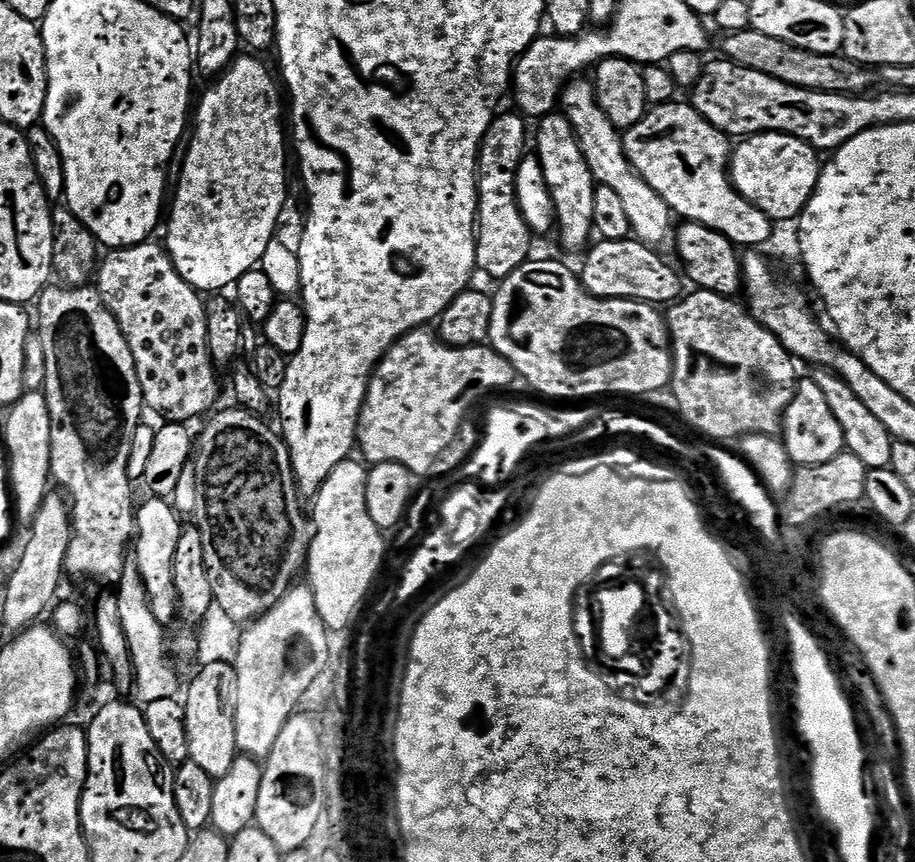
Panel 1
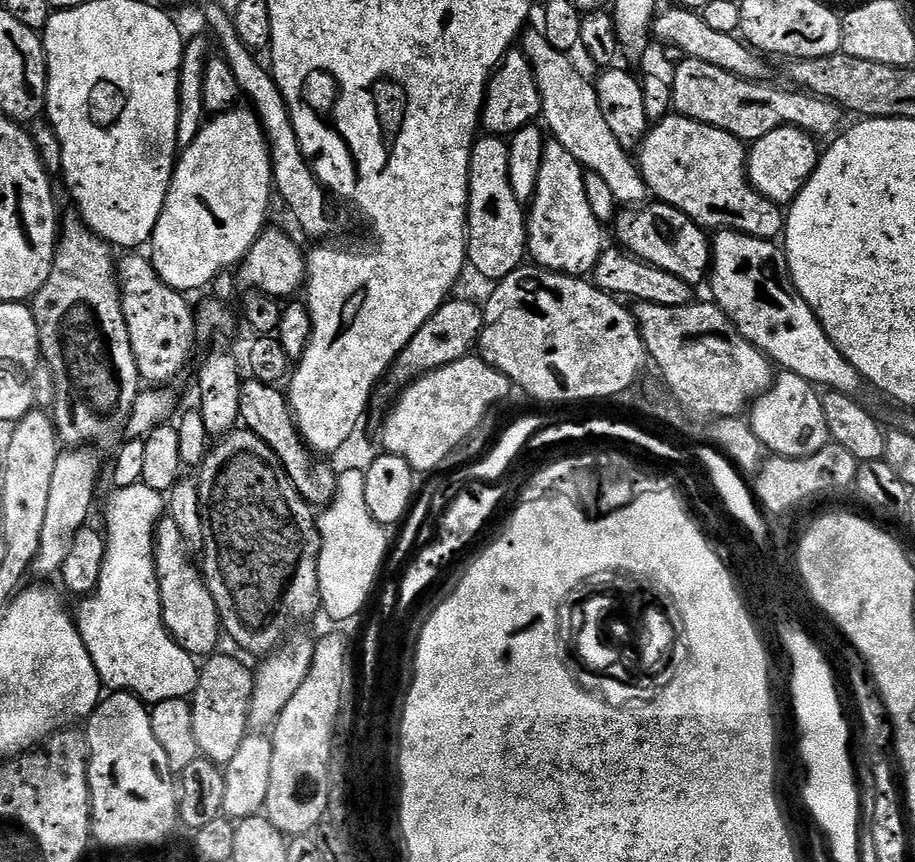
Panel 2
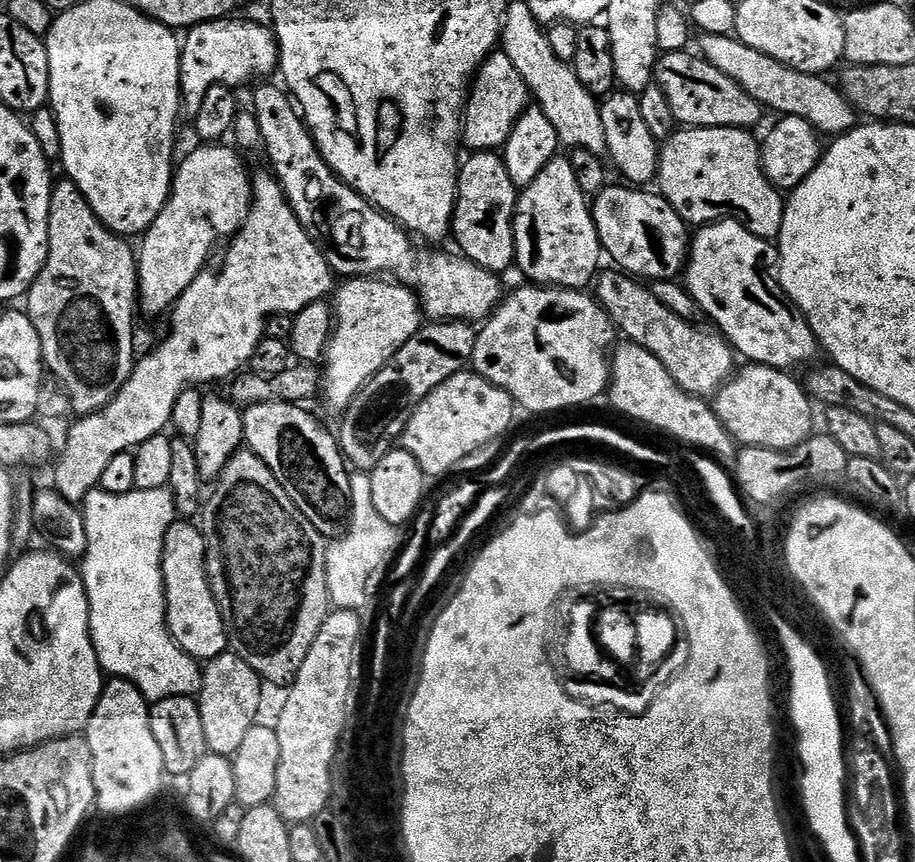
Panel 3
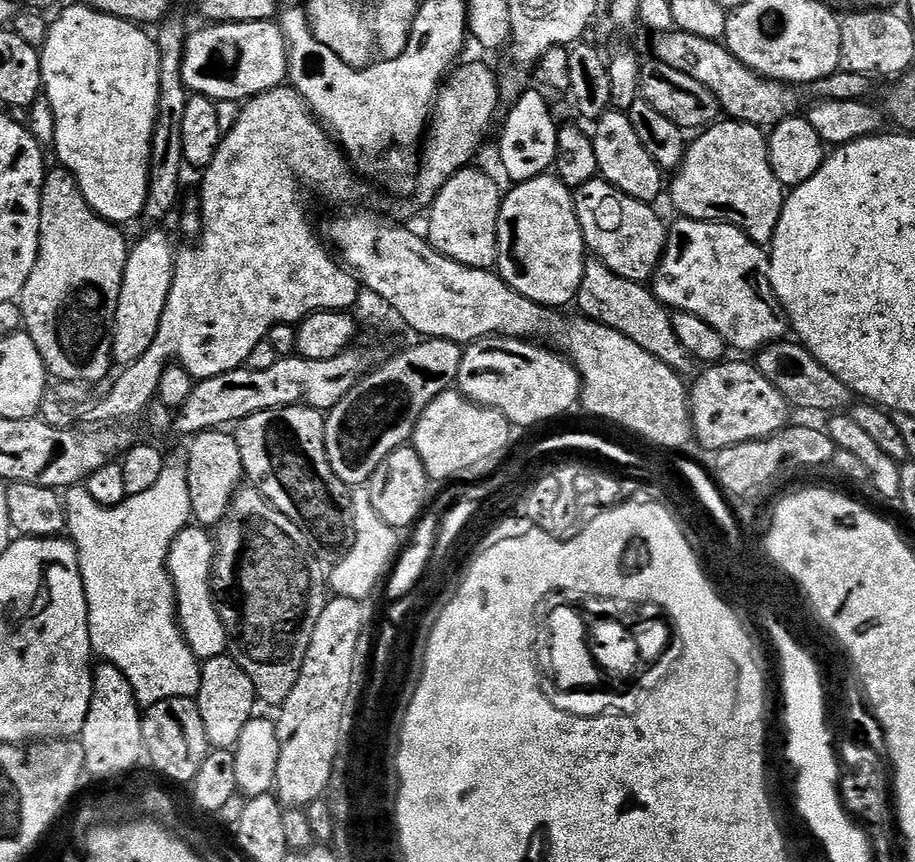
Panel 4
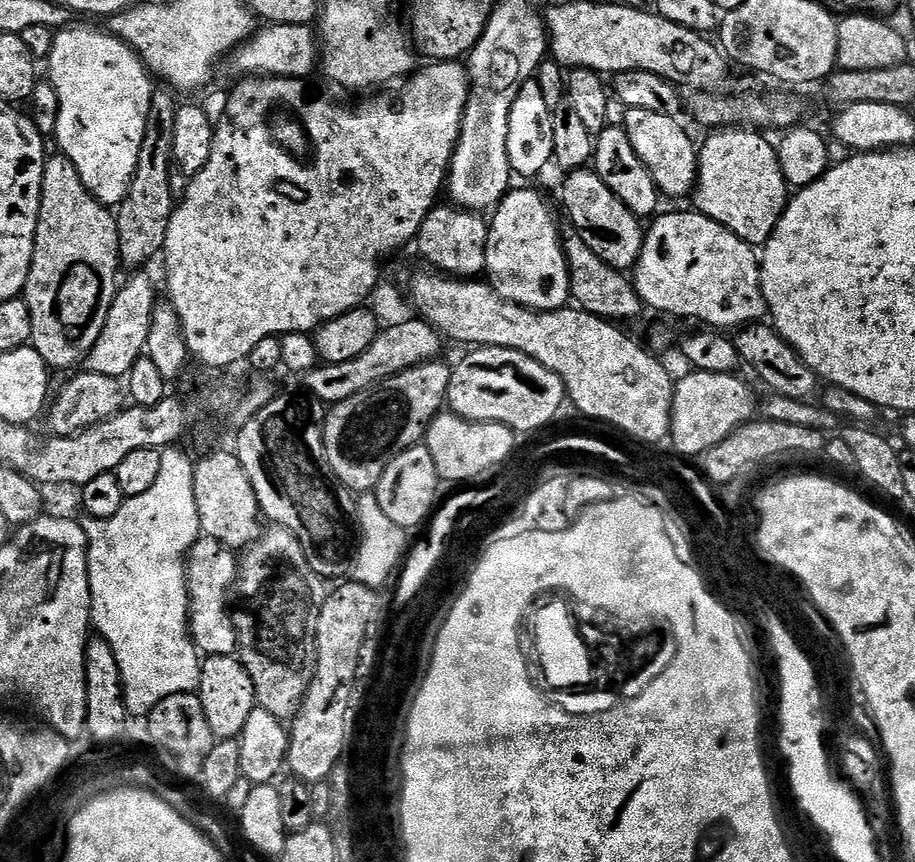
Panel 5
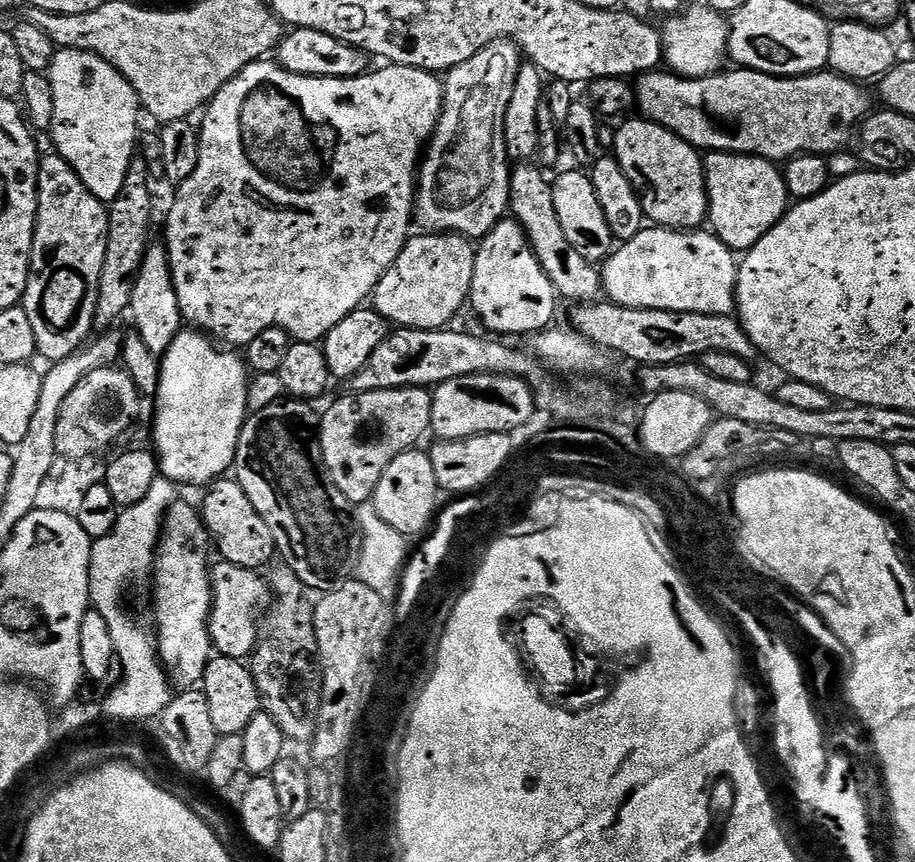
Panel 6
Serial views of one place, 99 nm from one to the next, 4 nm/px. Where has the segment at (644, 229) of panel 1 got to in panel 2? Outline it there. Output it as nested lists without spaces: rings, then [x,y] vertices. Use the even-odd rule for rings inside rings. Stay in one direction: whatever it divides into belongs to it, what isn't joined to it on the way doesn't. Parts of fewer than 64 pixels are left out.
[[[525,31],[522,36],[524,57],[532,64],[536,75],[536,85],[540,91],[540,111],[542,120],[548,123],[547,131],[552,131],[551,139],[557,144],[566,146],[574,158],[584,167],[585,173],[598,174],[610,186],[617,205],[640,206],[649,199],[648,184],[644,175],[630,157],[629,149],[622,147],[618,138],[610,131],[610,125],[602,115],[602,106],[598,106],[596,85],[587,80],[576,69],[576,64],[567,52],[559,52],[550,46],[543,31]]]

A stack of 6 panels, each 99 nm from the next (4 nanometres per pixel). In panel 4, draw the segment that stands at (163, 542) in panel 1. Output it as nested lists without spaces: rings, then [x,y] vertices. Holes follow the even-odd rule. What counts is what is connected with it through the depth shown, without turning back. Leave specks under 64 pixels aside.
[[[187,526],[182,529],[168,554],[168,574],[176,591],[176,614],[180,622],[180,633],[190,646],[197,660],[203,662],[218,658],[228,652],[226,626],[212,598],[212,563],[216,557],[216,546],[207,527]]]

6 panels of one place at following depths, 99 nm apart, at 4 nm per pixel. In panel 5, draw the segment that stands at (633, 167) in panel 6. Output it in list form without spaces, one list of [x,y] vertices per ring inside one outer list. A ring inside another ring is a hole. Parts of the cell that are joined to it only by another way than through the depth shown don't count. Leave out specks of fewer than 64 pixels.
[[[627,109],[624,133],[634,148],[634,154],[642,162],[642,166],[650,172],[650,178],[656,183],[656,189],[665,197],[684,196],[693,191],[696,186],[696,162],[698,148],[690,137],[684,133],[684,128],[679,124],[676,116],[654,114],[654,110]]]

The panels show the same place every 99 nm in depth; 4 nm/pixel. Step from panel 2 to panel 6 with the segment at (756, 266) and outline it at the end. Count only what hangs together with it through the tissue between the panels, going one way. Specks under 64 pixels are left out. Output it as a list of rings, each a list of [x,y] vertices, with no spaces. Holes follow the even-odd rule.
[[[646,226],[634,234],[634,238],[623,241],[603,261],[602,292],[611,303],[627,308],[731,316],[736,312],[736,280],[739,274],[737,253],[726,247],[715,232]]]

